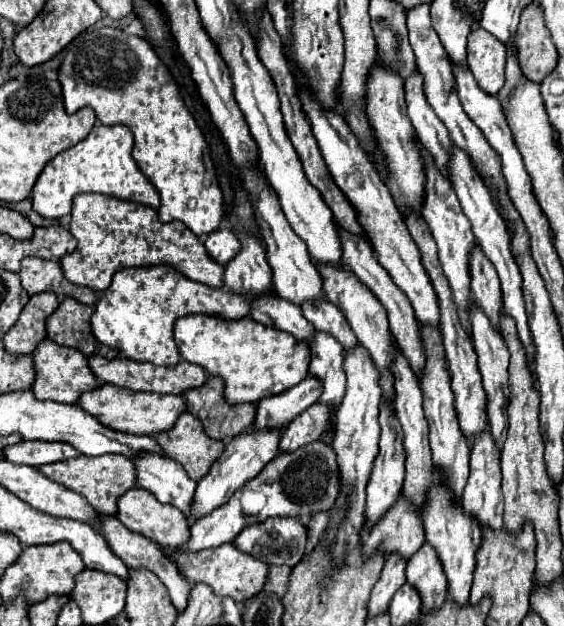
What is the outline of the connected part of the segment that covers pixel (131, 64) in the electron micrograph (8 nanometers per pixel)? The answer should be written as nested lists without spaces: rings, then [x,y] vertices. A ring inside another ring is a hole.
[[[92,26],[68,44],[58,80],[68,114],[90,106],[102,124],[124,124],[132,130],[134,160],[160,194],[160,222],[180,220],[198,238],[220,228],[224,196],[216,182],[208,142],[186,106],[180,86],[144,38],[128,36],[118,28]]]

